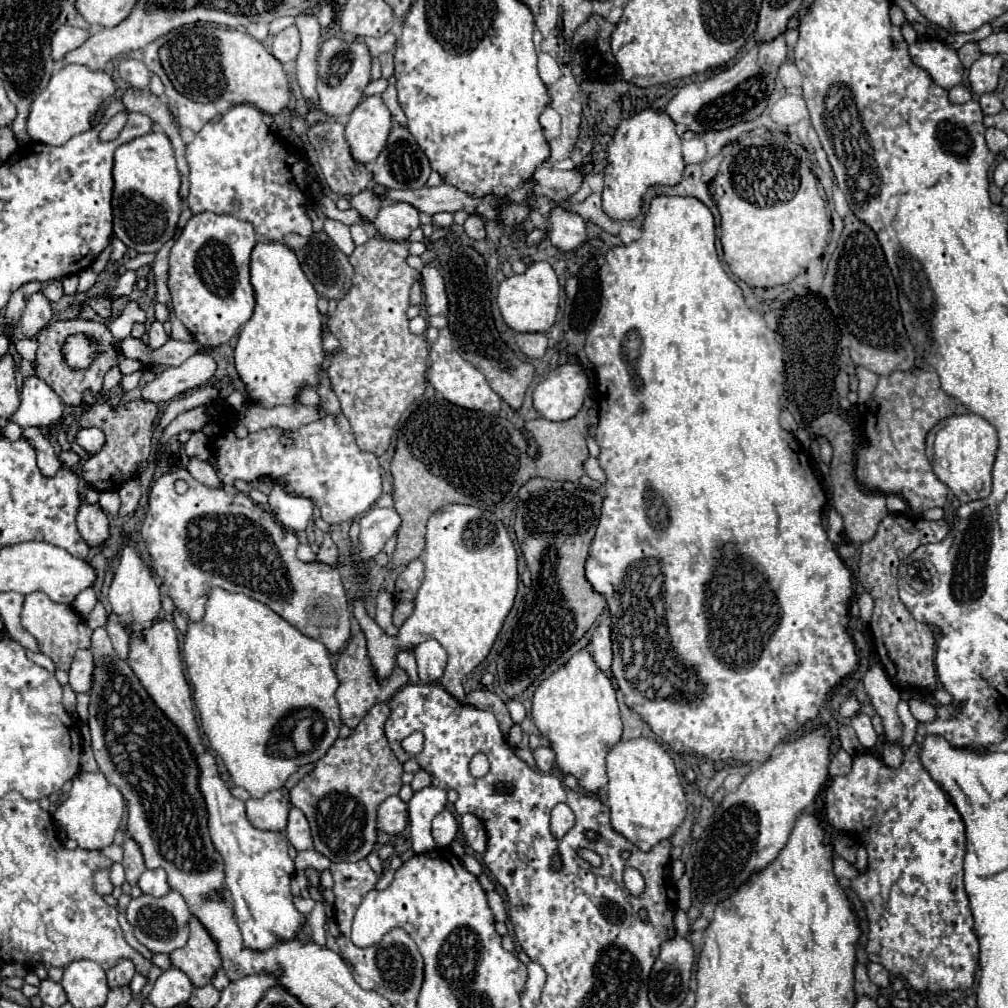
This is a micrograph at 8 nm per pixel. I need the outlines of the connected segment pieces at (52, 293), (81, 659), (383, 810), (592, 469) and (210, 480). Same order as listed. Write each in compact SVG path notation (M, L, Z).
M52 280L50 284L44 286L42 294L44 294L50 302L58 302L58 300L64 296L64 292L62 292L62 282L60 282L60 280Z
M78 650L74 654L72 666L68 670L68 682L74 692L88 692L90 690L90 678L94 672L94 662L90 662L88 650Z
M386 798L376 812L376 826L386 834L400 834L406 828L408 820L408 806L398 798Z
M592 456L586 458L586 462L584 462L584 472L586 472L592 480L598 480L598 482L604 482L604 480L606 480L606 476L602 474L602 468L598 466L598 460L592 458Z
M192 458L190 464L188 464L188 472L190 472L198 482L202 482L202 484L208 486L208 488L222 488L222 482L220 482L220 478L216 476L214 466L208 464L208 462L202 462L202 460Z

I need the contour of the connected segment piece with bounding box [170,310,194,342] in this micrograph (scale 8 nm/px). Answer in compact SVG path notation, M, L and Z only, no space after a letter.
M170 310L170 322L172 322L172 338L174 340L182 340L182 342L192 342L194 340L190 330L186 330L186 326L182 326L182 322L174 316L172 310Z

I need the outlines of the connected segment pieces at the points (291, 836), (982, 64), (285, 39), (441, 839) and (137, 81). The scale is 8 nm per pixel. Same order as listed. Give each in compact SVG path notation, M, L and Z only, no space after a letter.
M292 808L290 816L288 816L288 826L286 826L286 836L290 840L290 844L300 852L300 850L310 850L312 846L312 834L310 834L310 826L306 816L298 810Z
M982 54L970 68L968 72L968 80L970 86L976 94L986 94L986 92L994 92L998 86L998 78L1000 78L1000 70L1002 70L1002 56L992 56L992 54Z
M288 26L286 30L282 30L272 42L272 54L282 64L292 62L298 56L298 50L300 50L300 34L296 26Z
M442 810L432 820L432 836L440 848L446 848L456 838L456 832L458 832L458 822L450 810Z
M134 58L122 60L120 66L118 66L118 72L120 72L122 80L128 82L132 88L144 90L144 88L148 88L148 84L150 84L150 70L148 70L146 64L140 62L140 60L134 60Z

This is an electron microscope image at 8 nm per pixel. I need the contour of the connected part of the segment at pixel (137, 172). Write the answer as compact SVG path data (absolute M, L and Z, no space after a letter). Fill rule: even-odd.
M154 130L146 136L138 136L122 144L114 152L114 190L112 190L112 214L114 236L128 248L142 252L158 252L158 248L172 238L180 216L180 172L174 160L174 148L168 136Z

